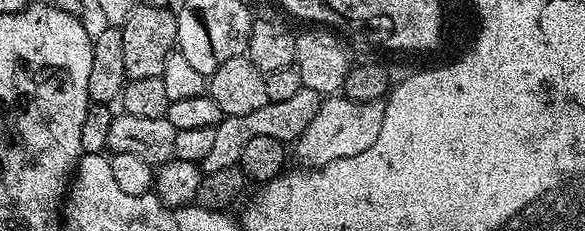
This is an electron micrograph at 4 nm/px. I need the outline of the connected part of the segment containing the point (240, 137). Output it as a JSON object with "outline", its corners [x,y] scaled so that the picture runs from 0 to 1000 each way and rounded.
{"outline":[[[518,377],[489,442],[468,442],[460,433],[455,459],[443,476],[432,476],[427,494],[407,494],[405,502],[385,502],[366,554],[366,619],[352,684],[342,693],[342,740],[371,745],[388,727],[405,723],[410,706],[410,671],[427,597],[475,597],[487,615],[503,615],[537,528],[537,494],[544,494],[550,446],[549,403]]]}

